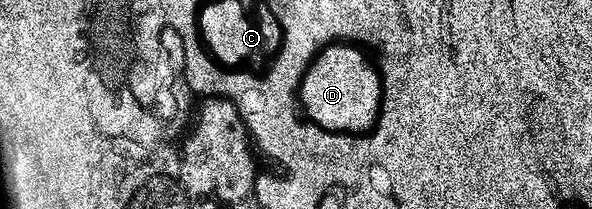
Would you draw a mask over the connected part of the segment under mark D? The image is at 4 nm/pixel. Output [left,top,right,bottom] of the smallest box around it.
[300,42,380,134]

